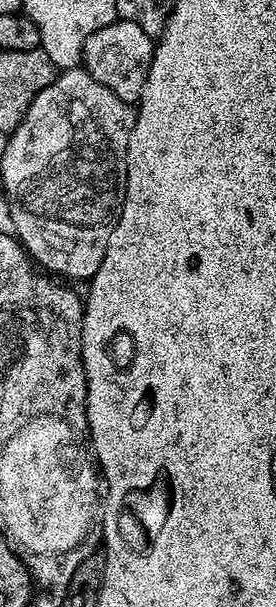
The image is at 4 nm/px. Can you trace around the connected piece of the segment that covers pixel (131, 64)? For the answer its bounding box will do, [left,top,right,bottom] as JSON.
[82,19,154,103]

